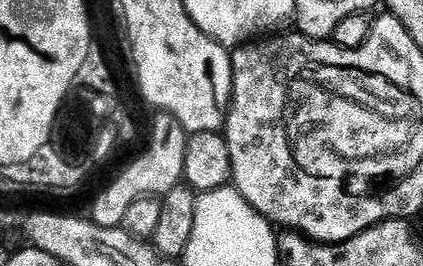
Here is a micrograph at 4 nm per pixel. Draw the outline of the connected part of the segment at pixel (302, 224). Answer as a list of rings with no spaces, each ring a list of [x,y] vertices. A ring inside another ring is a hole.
[[[291,33],[253,40],[231,51],[232,110],[230,106],[222,131],[230,152],[230,182],[269,223],[299,232],[314,242],[345,242],[368,229],[368,213],[360,210],[360,198],[350,197],[336,182],[316,182],[296,170],[286,125],[288,99],[294,83],[311,67],[330,68],[333,62],[340,62],[340,46],[332,40]]]

